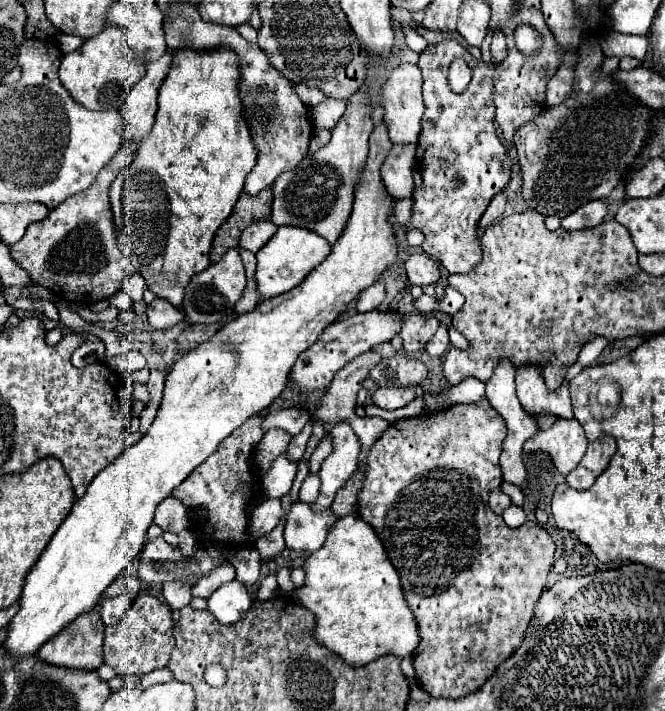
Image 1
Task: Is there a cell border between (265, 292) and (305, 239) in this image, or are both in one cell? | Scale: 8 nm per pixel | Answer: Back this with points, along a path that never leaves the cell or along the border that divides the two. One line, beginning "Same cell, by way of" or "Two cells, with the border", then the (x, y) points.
Same cell, by way of (263, 276)

